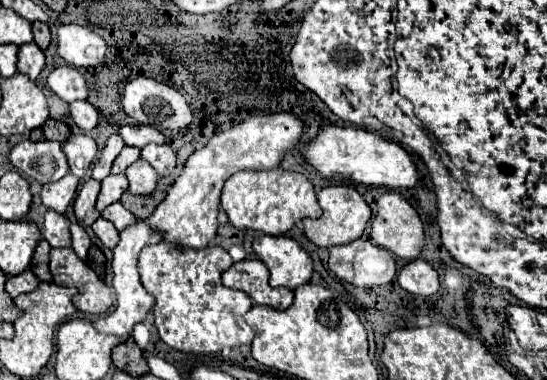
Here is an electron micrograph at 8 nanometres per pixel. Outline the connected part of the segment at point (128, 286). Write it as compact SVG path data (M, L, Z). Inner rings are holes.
M139 220L135 226L129 226L129 228L121 230L121 240L119 240L119 244L113 248L113 274L115 274L115 276L113 276L113 288L115 288L115 292L117 292L117 308L115 308L115 312L111 312L111 314L95 320L95 322L93 322L95 330L99 330L99 332L103 332L103 334L113 334L113 336L125 340L125 338L131 336L133 326L135 326L137 322L143 322L143 320L145 320L145 316L147 316L147 312L151 310L151 306L155 304L155 300L153 300L153 296L149 296L149 294L145 292L145 288L143 288L143 284L141 284L141 280L139 280L137 258L139 258L139 254L141 254L141 250L143 250L145 246L157 244L159 240L161 240L161 234L159 234L157 230L153 230L153 228L149 228L143 220Z

